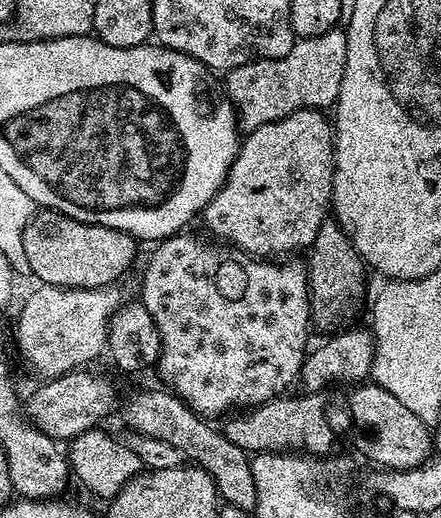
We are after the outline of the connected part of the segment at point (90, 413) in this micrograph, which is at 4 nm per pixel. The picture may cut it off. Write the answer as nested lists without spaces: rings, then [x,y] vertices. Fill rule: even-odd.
[[[76,369],[65,373],[56,379],[48,379],[31,395],[31,400],[26,400],[25,410],[27,418],[41,433],[45,433],[56,441],[70,441],[76,439],[81,433],[98,428],[99,423],[115,407],[115,387],[103,375],[94,375],[91,369]]]

